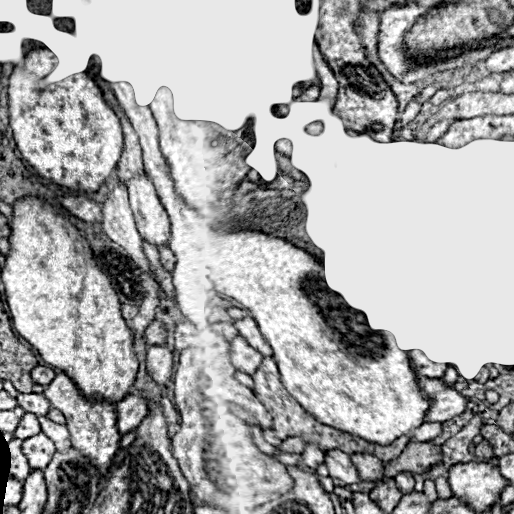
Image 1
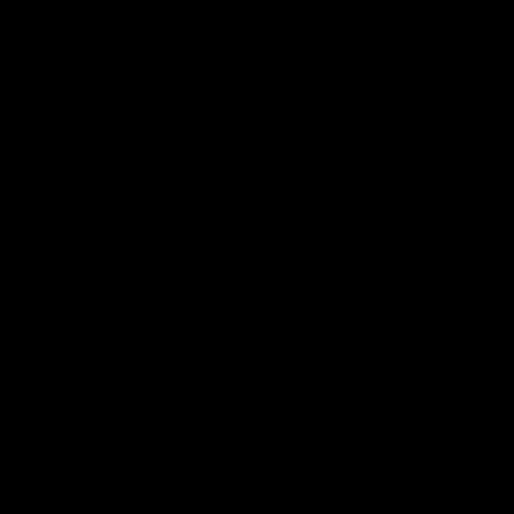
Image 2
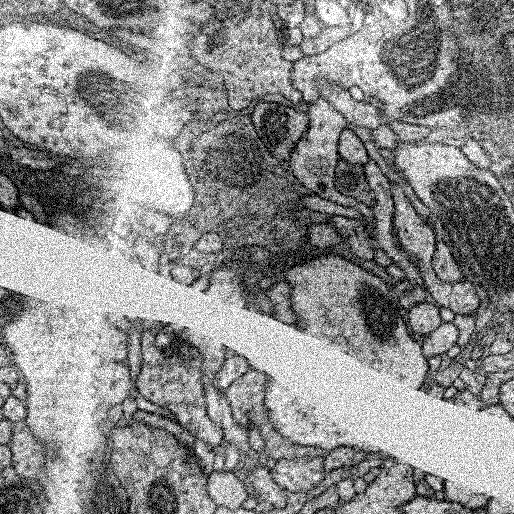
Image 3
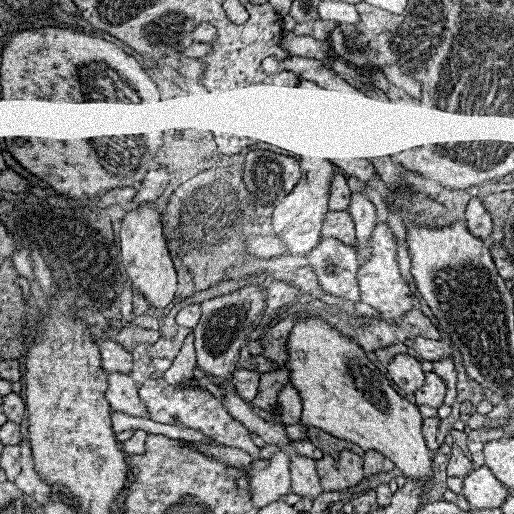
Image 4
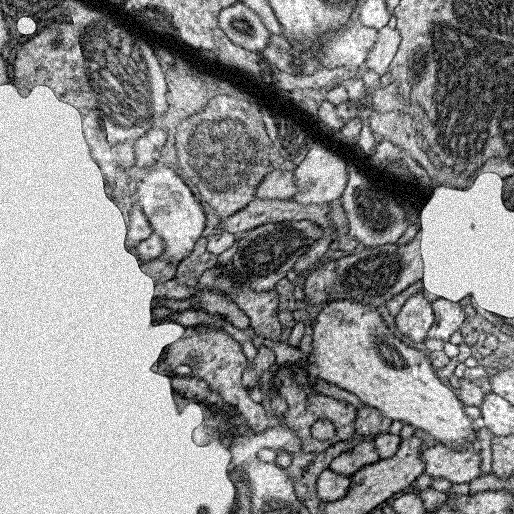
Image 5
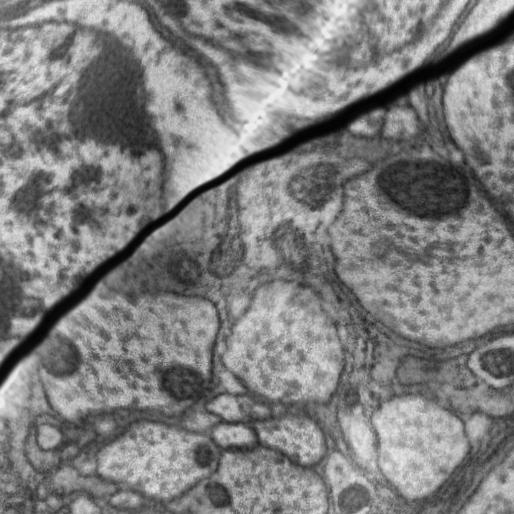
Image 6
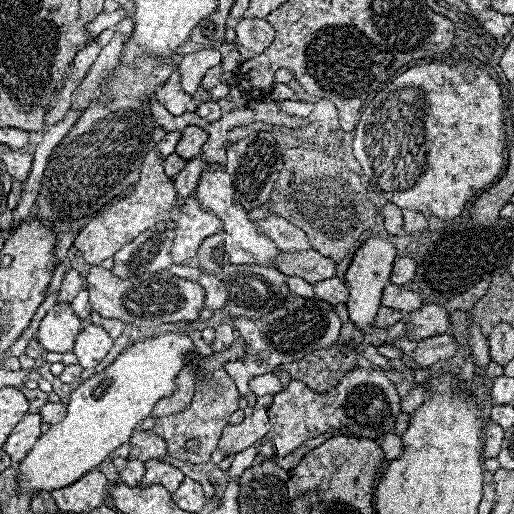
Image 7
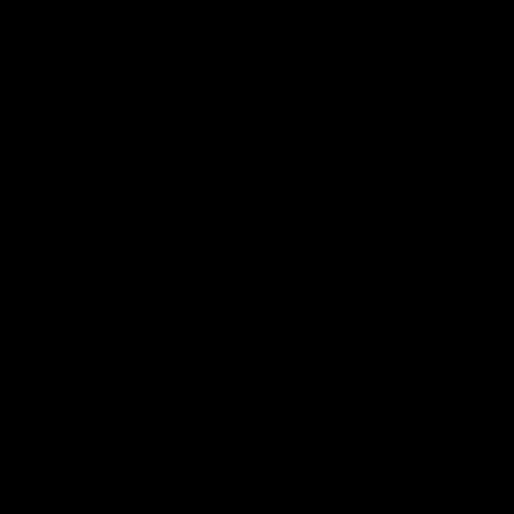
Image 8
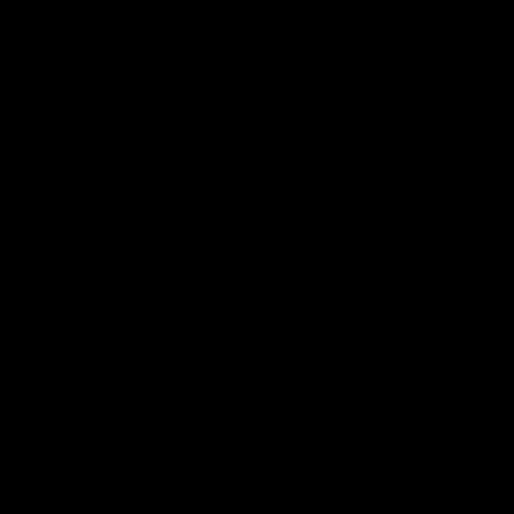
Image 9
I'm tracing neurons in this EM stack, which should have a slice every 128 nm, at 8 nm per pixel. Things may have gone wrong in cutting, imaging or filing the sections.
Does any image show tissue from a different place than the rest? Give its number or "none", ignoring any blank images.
6

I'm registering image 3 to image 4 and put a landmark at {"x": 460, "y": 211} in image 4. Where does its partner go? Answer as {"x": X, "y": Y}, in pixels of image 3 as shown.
{"x": 467, "y": 147}

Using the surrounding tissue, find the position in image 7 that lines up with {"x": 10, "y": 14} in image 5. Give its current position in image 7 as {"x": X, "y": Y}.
{"x": 511, "y": 45}

